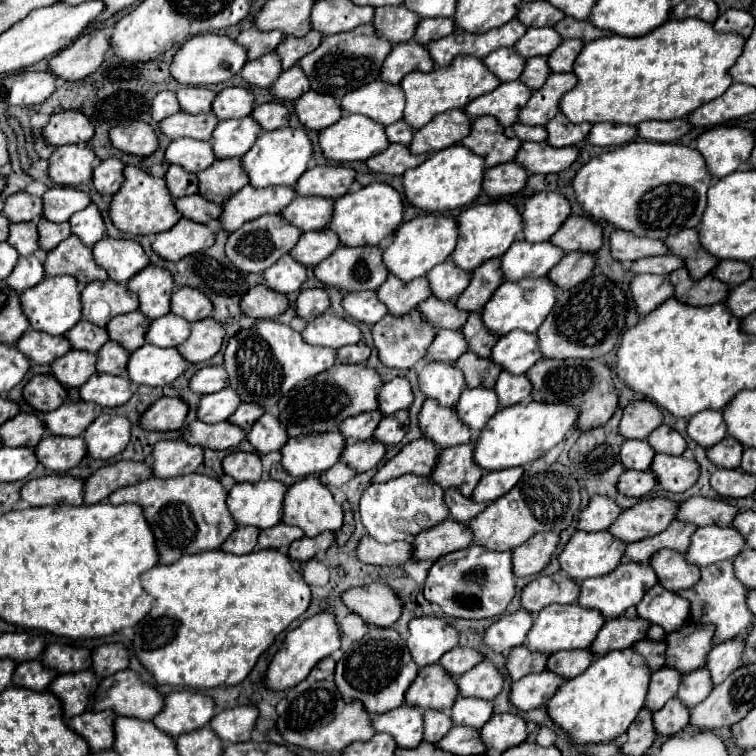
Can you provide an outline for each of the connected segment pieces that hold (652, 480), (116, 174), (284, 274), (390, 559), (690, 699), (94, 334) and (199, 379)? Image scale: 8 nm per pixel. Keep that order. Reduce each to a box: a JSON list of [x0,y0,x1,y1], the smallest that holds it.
[[619,470,657,498],[93,158,125,196],[263,254,307,294],[357,534,413,566],[677,668,713,708],[65,320,109,352],[191,366,229,394]]

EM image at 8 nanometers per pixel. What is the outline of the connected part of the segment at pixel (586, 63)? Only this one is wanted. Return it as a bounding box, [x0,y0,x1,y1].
[561,18,745,124]

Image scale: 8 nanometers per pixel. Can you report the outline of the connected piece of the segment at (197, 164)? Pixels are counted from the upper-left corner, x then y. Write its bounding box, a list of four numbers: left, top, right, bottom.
[165,138,215,172]

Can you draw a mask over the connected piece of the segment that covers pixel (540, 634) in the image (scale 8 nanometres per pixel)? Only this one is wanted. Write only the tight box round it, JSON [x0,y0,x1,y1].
[527,604,607,654]

